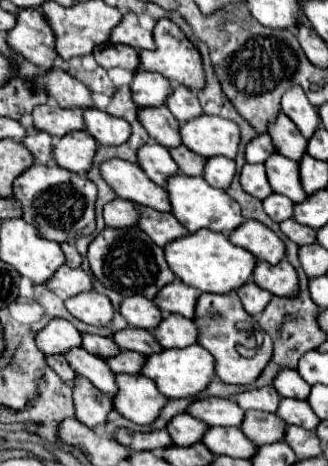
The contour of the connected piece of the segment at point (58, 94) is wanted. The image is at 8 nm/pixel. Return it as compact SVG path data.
M59 67L45 71L45 75L35 79L35 83L41 83L41 87L47 89L47 93L57 101L59 107L65 107L65 109L95 107L93 99L91 99L91 91L81 81L73 79Z

